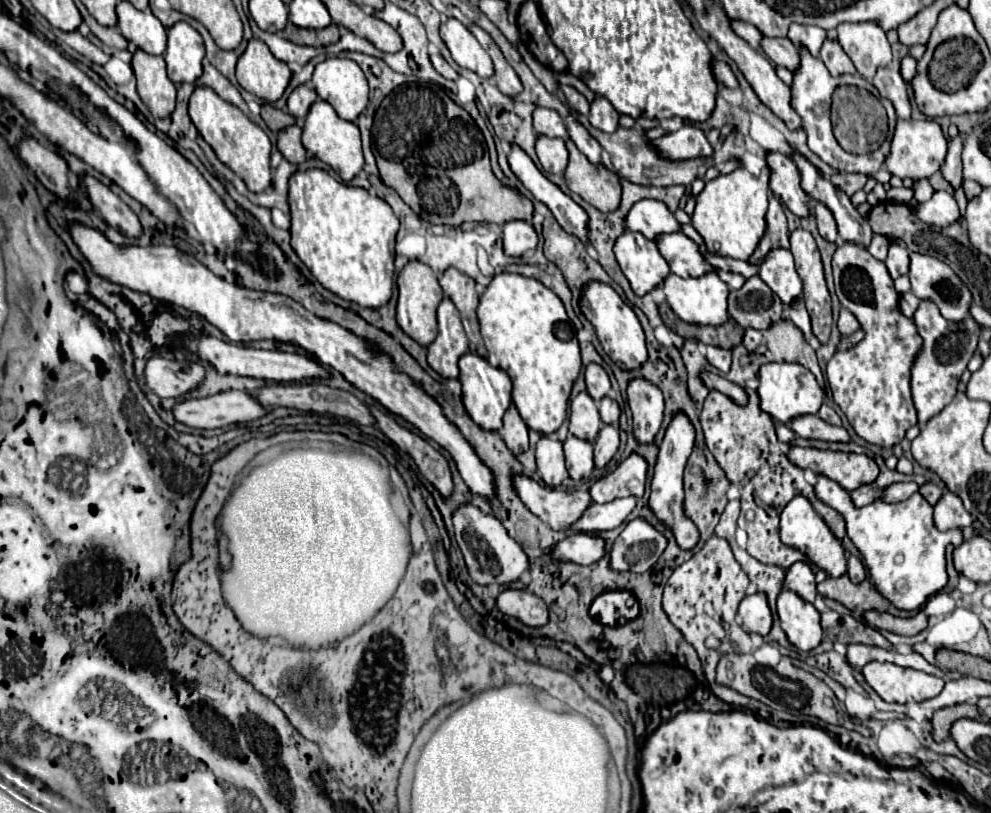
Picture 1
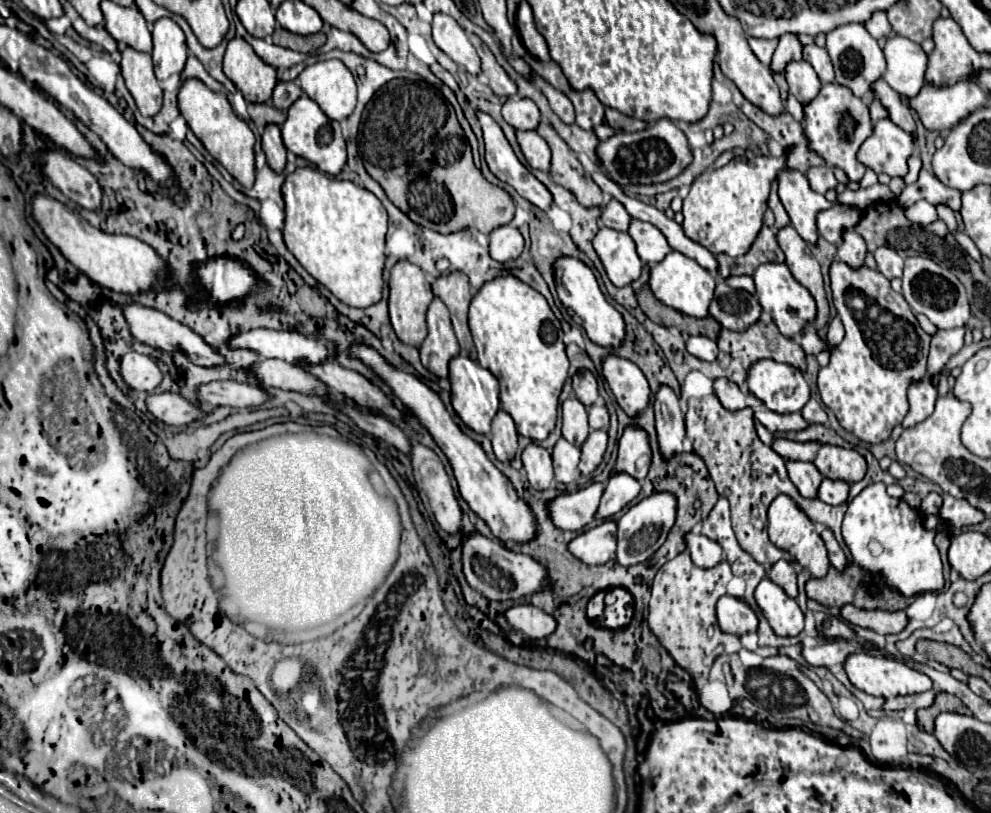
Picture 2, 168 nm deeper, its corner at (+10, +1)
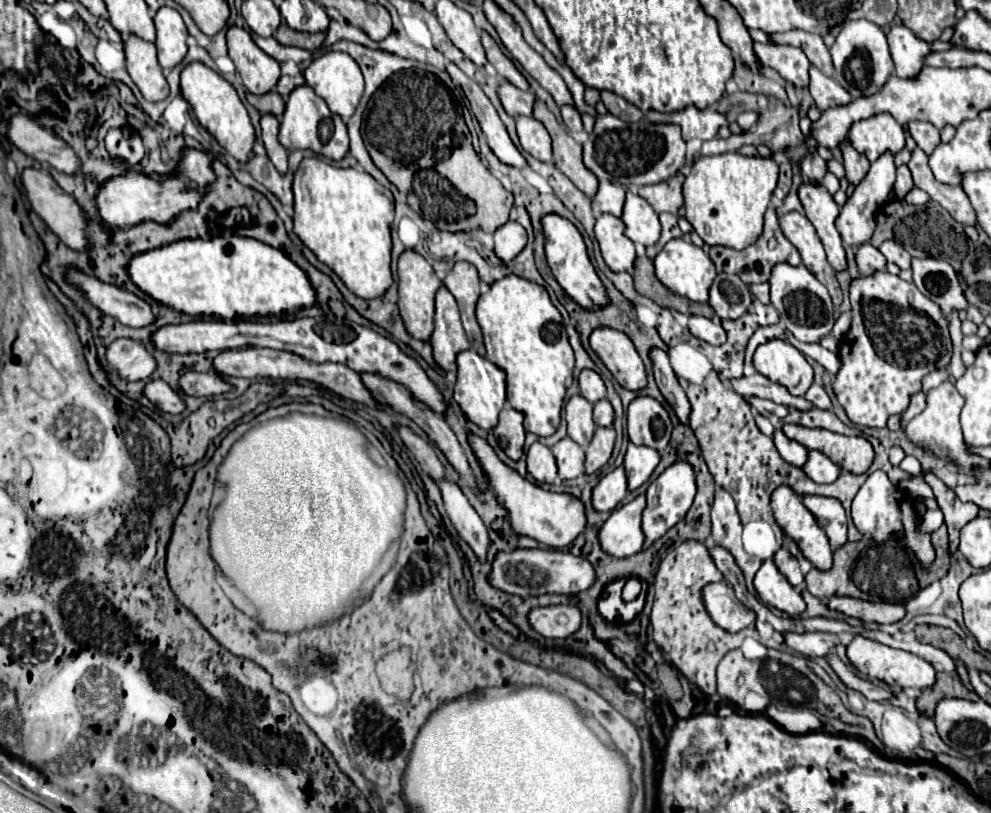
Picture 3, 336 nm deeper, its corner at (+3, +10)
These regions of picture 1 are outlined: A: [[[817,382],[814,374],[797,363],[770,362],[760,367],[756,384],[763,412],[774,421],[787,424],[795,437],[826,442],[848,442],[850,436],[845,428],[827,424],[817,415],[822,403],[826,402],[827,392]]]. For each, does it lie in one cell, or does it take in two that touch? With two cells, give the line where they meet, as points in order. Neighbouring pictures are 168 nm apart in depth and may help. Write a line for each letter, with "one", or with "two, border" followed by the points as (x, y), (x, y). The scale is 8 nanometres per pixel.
A: two, border (816, 415), (811, 413), (796, 415), (789, 424)

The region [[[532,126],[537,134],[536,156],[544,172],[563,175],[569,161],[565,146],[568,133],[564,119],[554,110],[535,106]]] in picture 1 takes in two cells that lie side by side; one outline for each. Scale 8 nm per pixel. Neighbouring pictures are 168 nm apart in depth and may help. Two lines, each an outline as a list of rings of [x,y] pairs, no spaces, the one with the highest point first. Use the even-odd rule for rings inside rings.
[[[535,106],[532,112],[532,126],[537,135],[563,139],[568,137],[564,119],[558,115],[558,112],[549,108]]]
[[[537,135],[535,152],[544,172],[563,175],[569,161],[569,153],[565,146],[565,139]]]

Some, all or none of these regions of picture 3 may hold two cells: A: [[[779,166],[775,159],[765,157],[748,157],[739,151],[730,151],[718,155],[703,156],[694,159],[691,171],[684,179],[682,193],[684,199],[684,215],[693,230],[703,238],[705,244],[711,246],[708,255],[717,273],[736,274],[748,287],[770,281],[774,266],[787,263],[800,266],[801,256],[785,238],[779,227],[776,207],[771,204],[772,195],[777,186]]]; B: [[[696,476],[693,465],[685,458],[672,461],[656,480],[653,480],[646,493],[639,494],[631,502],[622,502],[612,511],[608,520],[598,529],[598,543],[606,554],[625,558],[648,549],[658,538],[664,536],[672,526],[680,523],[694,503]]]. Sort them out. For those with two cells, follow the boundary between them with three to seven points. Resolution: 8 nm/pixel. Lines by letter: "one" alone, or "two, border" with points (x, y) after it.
A: two, border (770, 203), (764, 211), (763, 230), (753, 243), (743, 249), (717, 244), (711, 246)
B: two, border (646, 493), (645, 506), (641, 514), (644, 548)

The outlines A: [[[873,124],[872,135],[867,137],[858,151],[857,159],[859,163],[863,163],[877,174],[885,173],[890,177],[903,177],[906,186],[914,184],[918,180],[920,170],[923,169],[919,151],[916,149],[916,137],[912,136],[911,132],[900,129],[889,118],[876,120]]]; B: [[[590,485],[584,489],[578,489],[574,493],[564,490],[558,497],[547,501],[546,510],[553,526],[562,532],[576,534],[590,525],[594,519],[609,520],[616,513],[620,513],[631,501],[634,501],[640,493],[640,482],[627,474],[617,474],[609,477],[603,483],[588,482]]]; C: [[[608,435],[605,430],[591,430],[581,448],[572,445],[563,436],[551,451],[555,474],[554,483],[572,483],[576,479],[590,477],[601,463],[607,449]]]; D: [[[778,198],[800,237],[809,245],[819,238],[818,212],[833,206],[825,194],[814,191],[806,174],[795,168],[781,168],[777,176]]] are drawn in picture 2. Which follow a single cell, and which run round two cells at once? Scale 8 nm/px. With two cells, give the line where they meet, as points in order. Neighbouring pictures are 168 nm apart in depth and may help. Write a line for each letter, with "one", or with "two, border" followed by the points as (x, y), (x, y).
A: two, border (916, 149), (907, 161), (907, 173), (903, 177)
B: two, border (605, 484), (594, 513), (595, 518)
C: two, border (581, 448), (578, 470), (582, 477)
D: one

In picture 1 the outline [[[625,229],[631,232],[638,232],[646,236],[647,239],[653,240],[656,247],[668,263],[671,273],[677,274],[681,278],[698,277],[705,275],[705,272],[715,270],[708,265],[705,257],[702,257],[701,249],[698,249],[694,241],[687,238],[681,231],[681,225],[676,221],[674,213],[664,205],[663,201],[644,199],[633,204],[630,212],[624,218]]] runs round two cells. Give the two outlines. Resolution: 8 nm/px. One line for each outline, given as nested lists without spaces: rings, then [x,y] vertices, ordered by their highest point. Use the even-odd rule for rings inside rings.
[[[652,199],[639,200],[633,204],[624,218],[624,227],[653,241],[658,235],[681,231],[674,213],[670,212],[663,201]]]
[[[682,231],[658,235],[654,243],[662,258],[668,263],[671,273],[681,278],[696,278],[705,275],[705,272],[715,270],[708,265],[705,257],[702,257],[697,244],[687,238]]]

